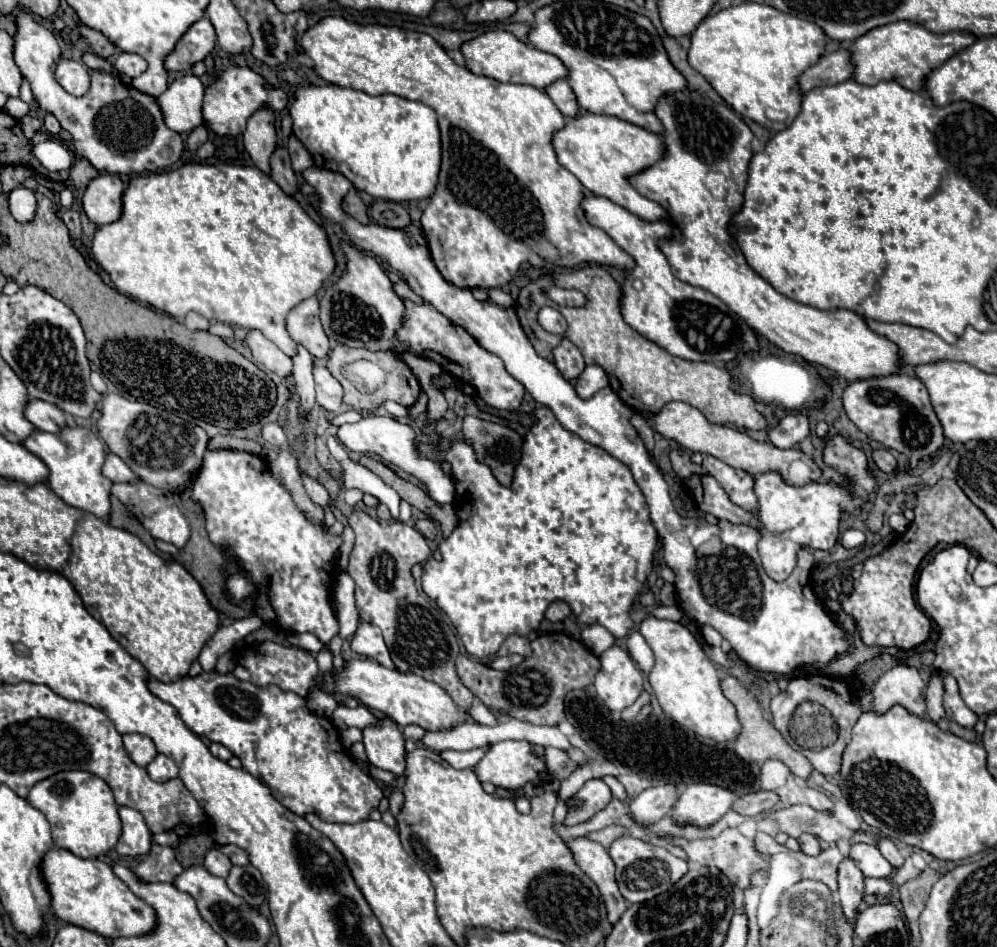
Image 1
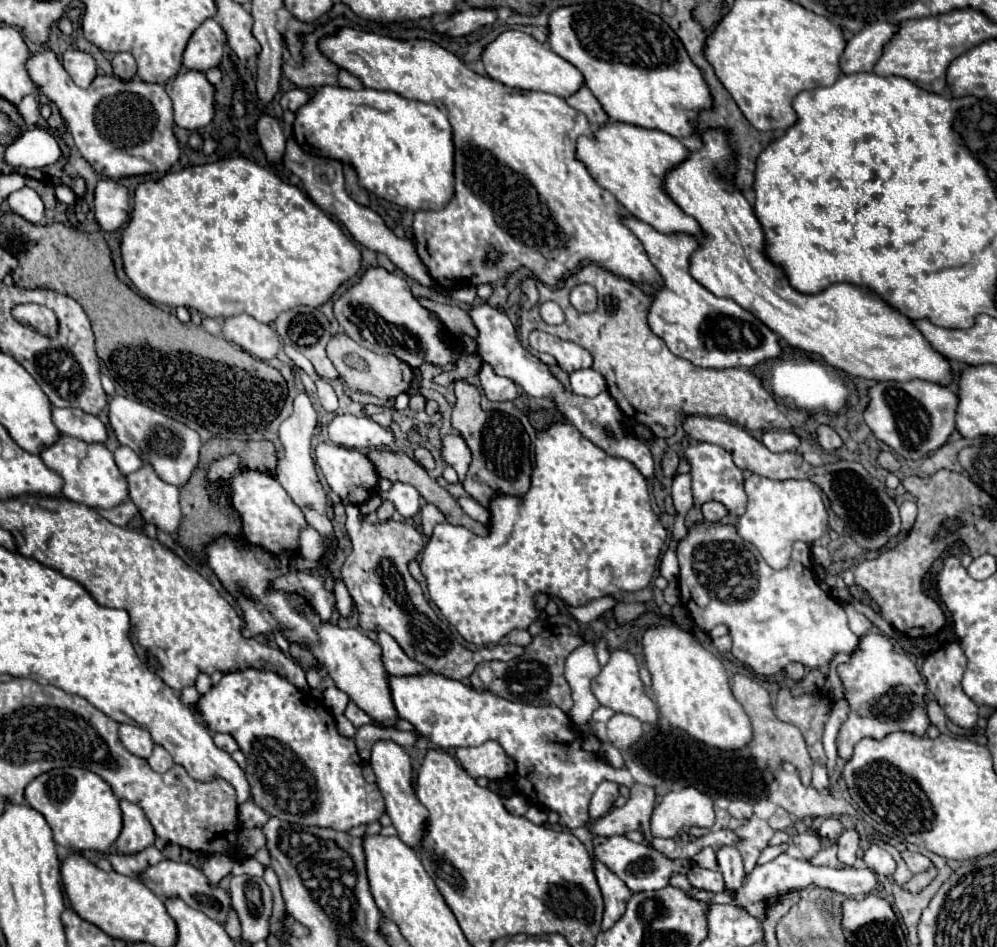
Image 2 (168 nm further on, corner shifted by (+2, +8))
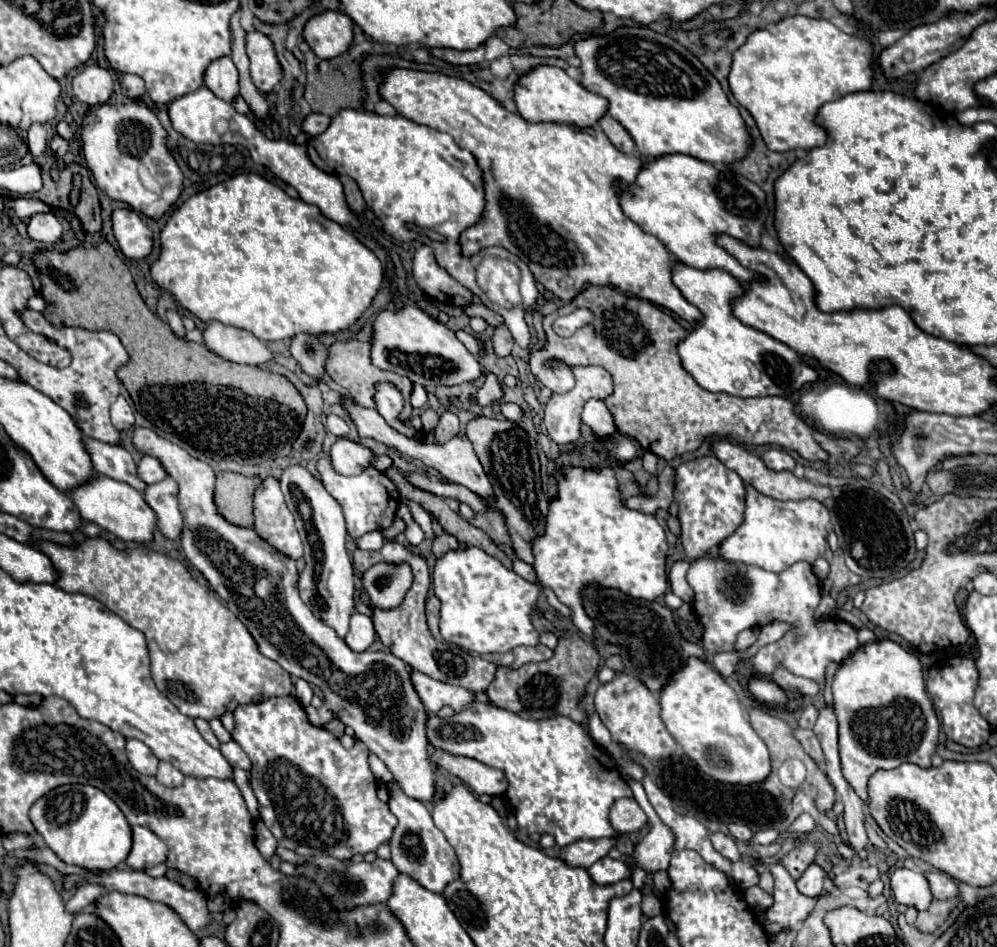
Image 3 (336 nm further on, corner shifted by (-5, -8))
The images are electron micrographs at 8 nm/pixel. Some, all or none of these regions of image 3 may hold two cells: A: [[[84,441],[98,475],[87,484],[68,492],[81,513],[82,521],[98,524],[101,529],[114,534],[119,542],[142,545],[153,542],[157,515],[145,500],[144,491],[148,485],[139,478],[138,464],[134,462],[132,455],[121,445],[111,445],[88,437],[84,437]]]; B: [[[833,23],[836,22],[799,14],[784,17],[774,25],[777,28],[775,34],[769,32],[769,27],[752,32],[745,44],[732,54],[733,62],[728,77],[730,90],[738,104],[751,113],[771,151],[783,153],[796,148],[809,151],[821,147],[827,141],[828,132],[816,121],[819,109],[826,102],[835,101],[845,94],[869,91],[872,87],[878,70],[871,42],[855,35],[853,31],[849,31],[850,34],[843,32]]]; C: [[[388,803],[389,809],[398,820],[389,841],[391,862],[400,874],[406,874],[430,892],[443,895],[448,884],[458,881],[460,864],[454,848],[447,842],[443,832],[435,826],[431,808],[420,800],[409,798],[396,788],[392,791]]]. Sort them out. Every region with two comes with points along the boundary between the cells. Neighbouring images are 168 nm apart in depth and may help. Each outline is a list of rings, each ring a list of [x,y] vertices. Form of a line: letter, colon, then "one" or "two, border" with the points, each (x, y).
A: two, border (98, 475), (106, 475), (123, 481), (143, 493)
B: one
C: one

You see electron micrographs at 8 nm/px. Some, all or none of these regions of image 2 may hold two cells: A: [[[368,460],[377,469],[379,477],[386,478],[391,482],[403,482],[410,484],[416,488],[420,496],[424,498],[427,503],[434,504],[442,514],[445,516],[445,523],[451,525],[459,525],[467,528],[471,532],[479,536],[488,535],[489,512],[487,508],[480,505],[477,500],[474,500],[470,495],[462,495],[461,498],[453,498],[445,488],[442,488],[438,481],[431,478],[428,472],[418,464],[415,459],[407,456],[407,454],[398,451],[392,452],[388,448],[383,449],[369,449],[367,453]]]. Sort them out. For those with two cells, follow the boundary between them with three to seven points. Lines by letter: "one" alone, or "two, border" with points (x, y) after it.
A: two, border (457, 499), (457, 504), (466, 513), (486, 525)

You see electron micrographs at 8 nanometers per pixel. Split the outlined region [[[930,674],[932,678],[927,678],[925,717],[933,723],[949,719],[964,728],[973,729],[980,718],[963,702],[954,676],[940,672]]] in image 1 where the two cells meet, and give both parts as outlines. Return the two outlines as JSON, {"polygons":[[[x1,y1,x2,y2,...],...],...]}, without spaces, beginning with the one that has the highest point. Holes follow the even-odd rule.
{"polygons":[[[930,672,930,674,932,678,927,678,925,717,929,718,933,723,939,723,941,720,947,719,943,707,944,688,941,680,942,674,940,672]],[[942,673,941,680,944,688,943,707,947,719,964,728,973,729,980,718,963,702,954,676]]]}

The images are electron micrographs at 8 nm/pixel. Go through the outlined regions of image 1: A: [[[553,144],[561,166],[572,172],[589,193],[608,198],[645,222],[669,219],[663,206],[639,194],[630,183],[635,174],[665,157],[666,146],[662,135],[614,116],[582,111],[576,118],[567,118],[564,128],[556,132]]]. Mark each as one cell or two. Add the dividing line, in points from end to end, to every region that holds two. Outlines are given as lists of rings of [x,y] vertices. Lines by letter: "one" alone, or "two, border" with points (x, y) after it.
A: one

